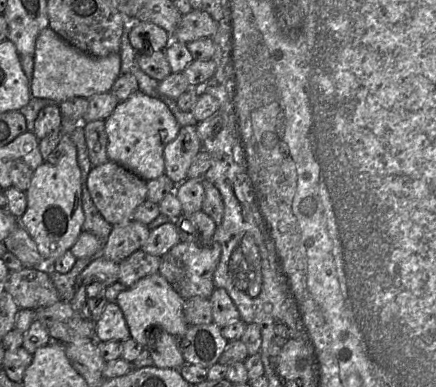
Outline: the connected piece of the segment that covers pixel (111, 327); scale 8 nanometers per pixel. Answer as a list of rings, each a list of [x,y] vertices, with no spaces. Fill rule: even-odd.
[[[108,302],[95,326],[96,341],[122,342],[130,338],[124,314],[118,304]]]

